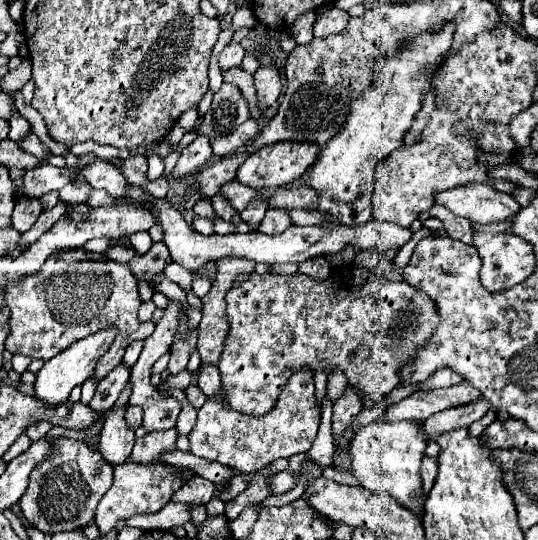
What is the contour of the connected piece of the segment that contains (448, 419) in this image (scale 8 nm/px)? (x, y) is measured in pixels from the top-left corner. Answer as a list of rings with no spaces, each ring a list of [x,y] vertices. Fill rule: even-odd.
[[[486,399],[482,401],[474,401],[470,405],[464,407],[454,407],[454,409],[446,409],[436,413],[434,417],[428,417],[424,421],[424,433],[428,435],[428,439],[436,439],[436,435],[440,437],[446,431],[454,431],[460,427],[468,427],[472,421],[480,419],[486,411],[490,409],[490,403]]]

